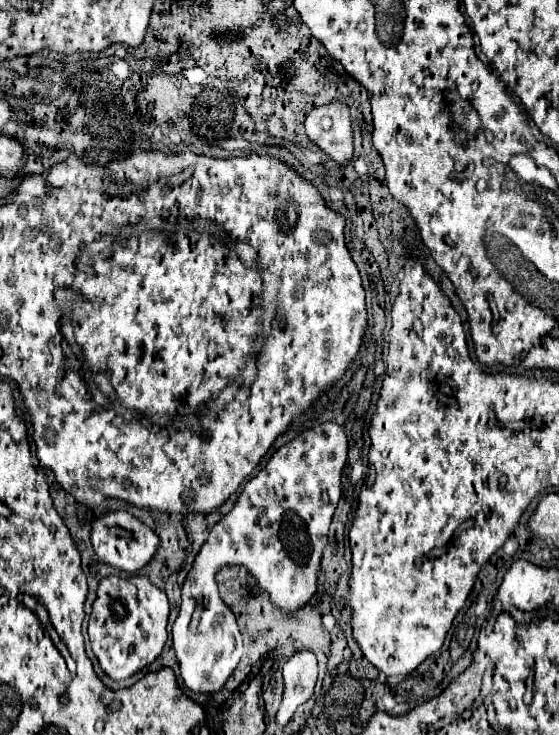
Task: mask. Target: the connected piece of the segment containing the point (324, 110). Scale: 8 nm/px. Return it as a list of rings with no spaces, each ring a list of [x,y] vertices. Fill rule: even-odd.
[[[342,101],[314,107],[304,123],[306,135],[336,163],[352,159],[352,119],[350,107]]]

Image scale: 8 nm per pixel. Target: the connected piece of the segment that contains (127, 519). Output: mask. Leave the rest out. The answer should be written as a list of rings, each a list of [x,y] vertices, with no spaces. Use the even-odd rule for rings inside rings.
[[[108,511],[108,515],[100,515],[98,519],[94,519],[90,537],[92,537],[92,547],[102,563],[112,565],[130,575],[142,571],[160,549],[160,537],[126,511]]]

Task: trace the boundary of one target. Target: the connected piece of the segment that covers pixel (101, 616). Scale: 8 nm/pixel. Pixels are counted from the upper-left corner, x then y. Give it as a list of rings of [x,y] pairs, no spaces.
[[[118,575],[104,577],[98,587],[98,599],[92,605],[92,615],[88,621],[88,635],[92,651],[102,667],[102,671],[114,679],[122,681],[150,665],[164,649],[168,625],[168,597],[146,577],[122,579]]]

